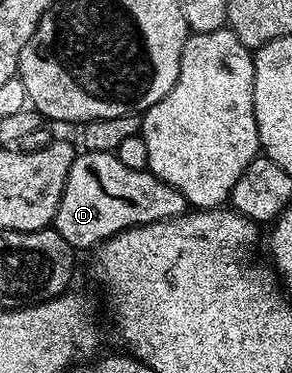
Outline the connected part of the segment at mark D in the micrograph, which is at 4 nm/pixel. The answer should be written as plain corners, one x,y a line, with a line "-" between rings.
82,150
67,173
67,185
57,206
55,229
74,249
96,248
129,227
142,227
186,214
183,193
167,185
149,170
127,169
116,154

